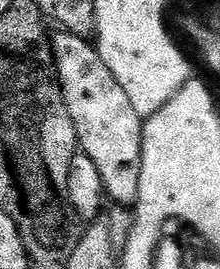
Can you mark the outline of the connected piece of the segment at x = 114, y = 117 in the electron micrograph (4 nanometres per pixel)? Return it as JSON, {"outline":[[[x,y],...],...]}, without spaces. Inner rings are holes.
{"outline":[[[63,29],[55,33],[57,35],[53,34],[51,40],[56,76],[60,78],[70,121],[74,121],[79,150],[98,168],[105,196],[113,204],[132,207],[140,197],[144,119],[134,110],[130,96],[122,85],[118,85],[114,73],[106,69],[100,52],[85,36]]]}

